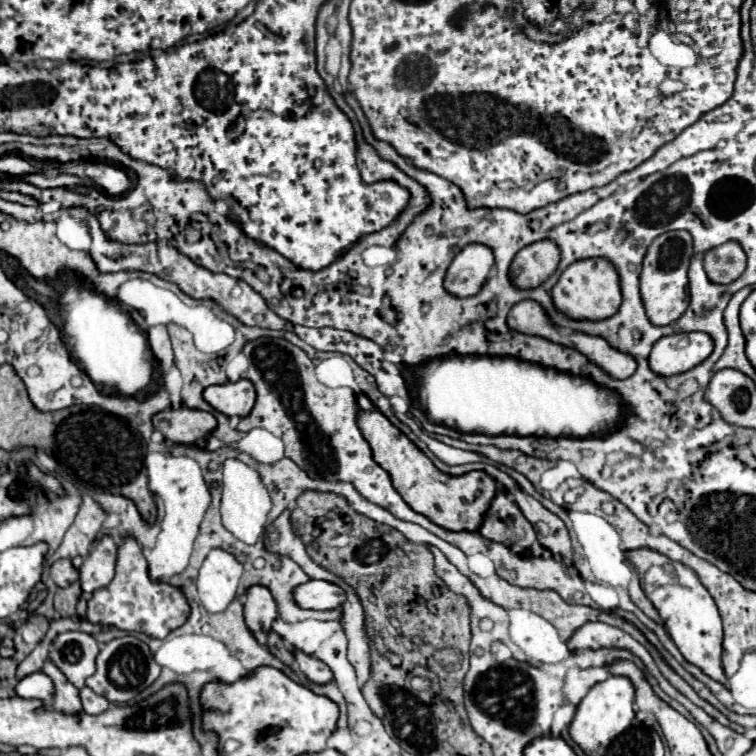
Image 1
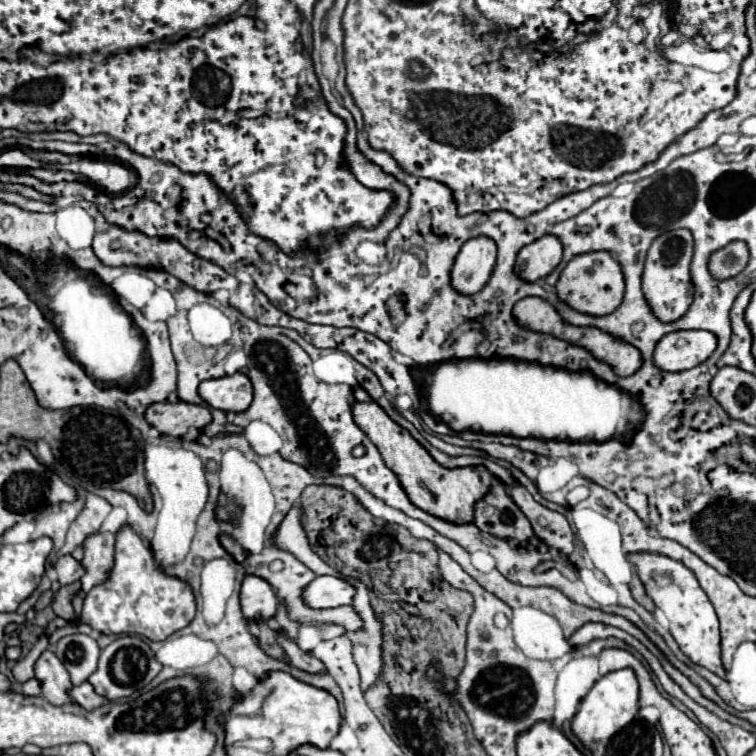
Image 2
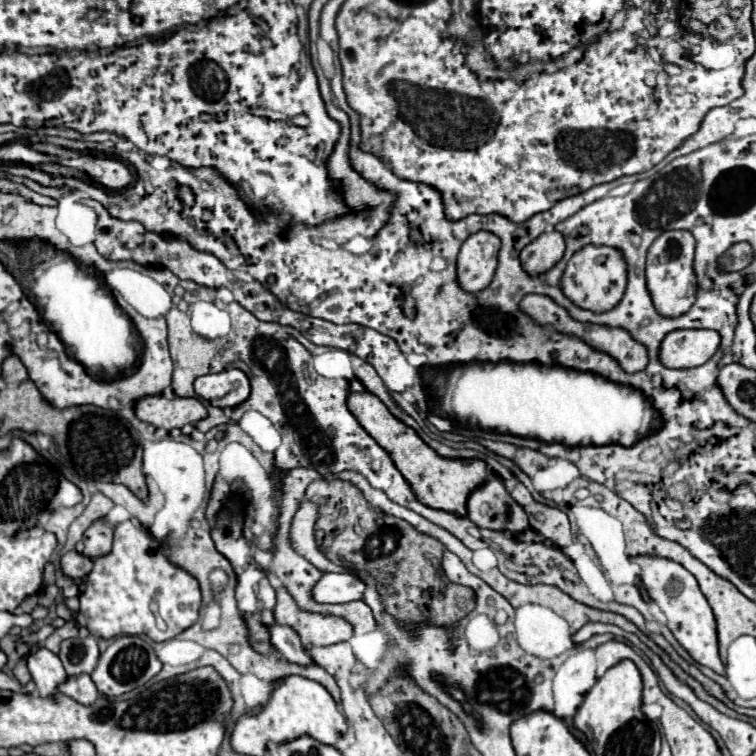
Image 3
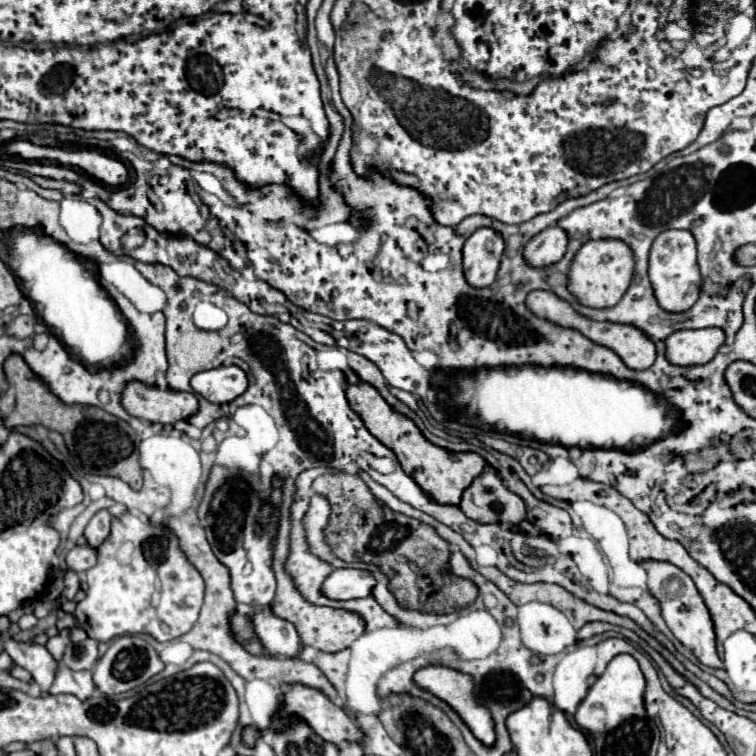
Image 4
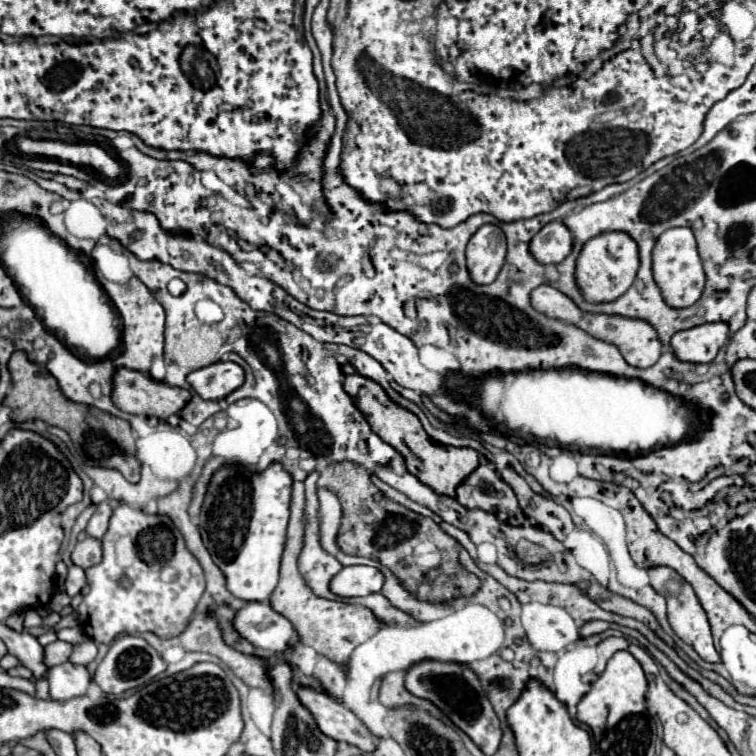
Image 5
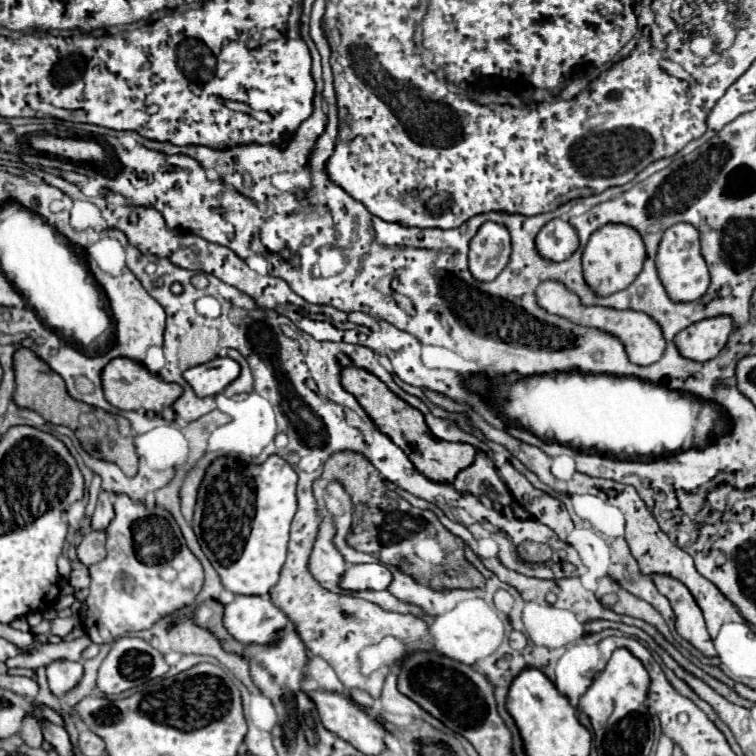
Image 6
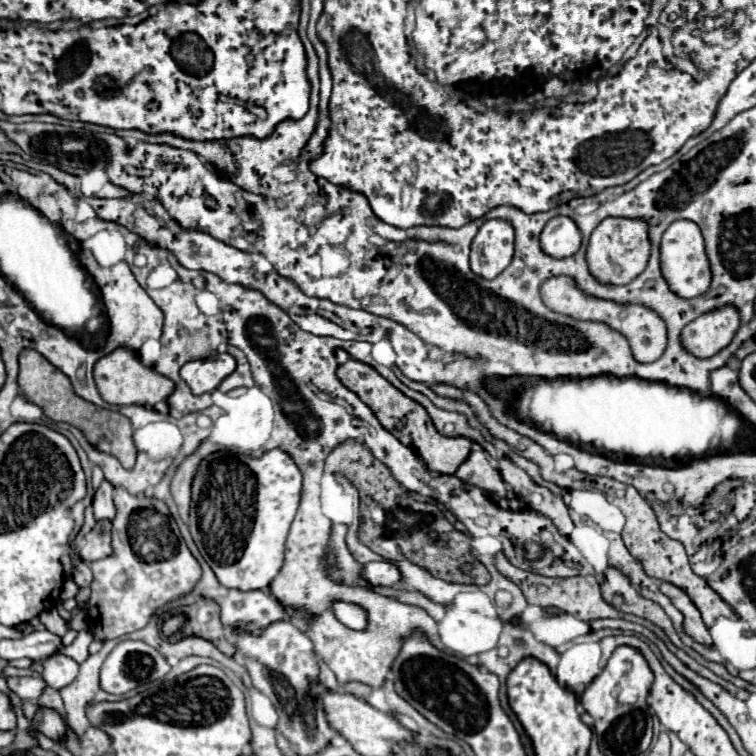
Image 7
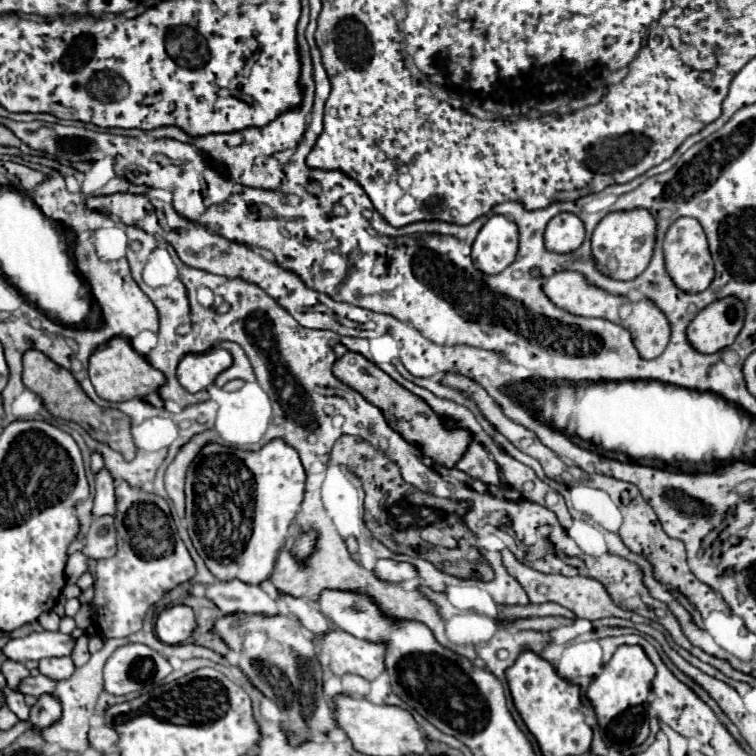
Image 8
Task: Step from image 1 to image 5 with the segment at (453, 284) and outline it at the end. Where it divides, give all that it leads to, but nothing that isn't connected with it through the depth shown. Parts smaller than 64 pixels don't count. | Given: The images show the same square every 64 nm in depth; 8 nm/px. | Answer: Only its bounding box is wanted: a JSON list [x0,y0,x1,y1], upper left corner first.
[466,224,506,284]

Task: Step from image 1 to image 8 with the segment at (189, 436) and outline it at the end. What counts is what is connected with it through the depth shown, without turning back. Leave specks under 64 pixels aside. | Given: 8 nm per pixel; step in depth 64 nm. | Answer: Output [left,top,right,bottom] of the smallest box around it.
[88,336,164,402]

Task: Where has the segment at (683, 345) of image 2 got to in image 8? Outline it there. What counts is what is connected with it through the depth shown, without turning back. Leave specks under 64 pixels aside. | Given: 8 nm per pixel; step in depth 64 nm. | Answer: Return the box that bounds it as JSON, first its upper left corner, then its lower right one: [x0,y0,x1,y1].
[686,296,746,354]

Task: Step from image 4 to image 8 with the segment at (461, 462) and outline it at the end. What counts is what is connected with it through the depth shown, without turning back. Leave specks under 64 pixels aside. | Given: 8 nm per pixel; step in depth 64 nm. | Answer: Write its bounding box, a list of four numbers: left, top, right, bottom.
[332,352,472,468]

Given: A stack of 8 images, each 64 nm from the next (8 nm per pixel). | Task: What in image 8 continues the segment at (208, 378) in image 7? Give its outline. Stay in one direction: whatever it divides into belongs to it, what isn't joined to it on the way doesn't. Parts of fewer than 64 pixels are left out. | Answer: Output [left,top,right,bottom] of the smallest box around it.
[176,348,232,392]

